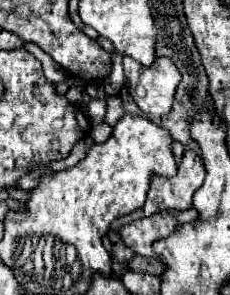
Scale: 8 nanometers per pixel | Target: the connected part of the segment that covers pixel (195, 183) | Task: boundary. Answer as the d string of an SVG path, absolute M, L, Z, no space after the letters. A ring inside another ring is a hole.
M187 149L177 175L173 179L153 177L145 205L139 207L137 211L133 211L131 215L113 221L110 230L117 231L135 219L149 217L149 215L155 215L161 211L191 209L193 207L193 193L203 185L203 179L205 179L205 167L203 167L201 157L195 151Z

